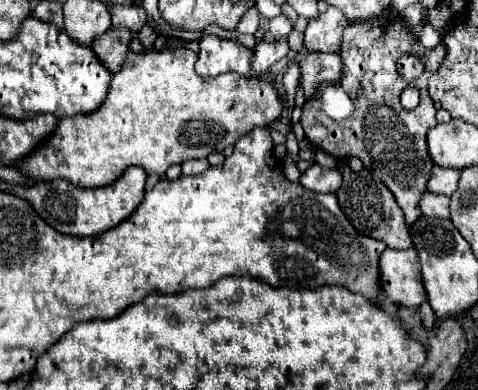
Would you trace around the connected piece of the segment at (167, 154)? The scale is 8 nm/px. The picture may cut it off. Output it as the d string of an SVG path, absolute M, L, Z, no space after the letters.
M147 49L143 53L129 51L119 73L113 75L107 97L103 103L87 113L65 117L57 121L57 129L19 163L17 171L37 181L51 181L57 177L73 181L77 187L103 187L129 165L139 165L147 173L159 177L165 175L169 165L183 163L187 159L209 157L211 153L223 153L227 145L235 145L239 137L247 135L253 127L267 127L281 115L281 101L273 85L265 79L245 79L237 73L223 73L217 77L201 77L195 71L197 55L189 49Z

